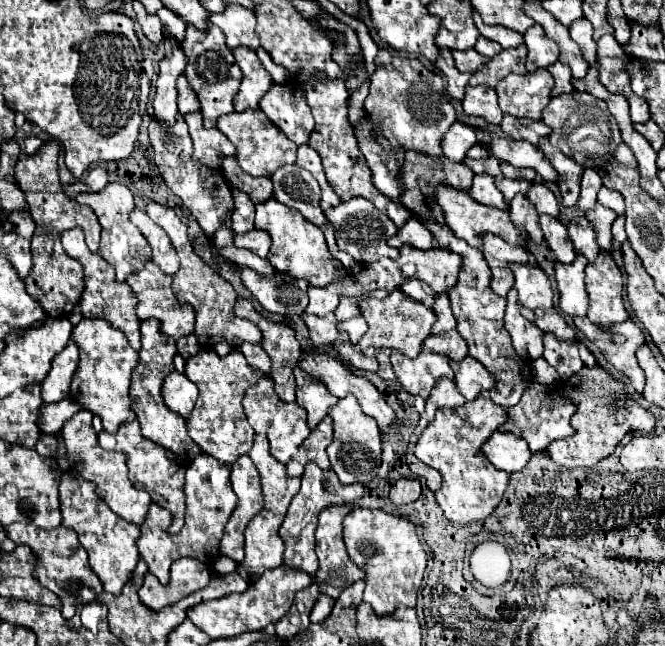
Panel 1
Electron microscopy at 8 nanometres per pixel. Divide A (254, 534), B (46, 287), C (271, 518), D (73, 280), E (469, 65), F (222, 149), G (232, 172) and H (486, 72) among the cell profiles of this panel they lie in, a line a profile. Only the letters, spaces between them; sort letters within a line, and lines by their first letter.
A C
B D
E
F
G
H

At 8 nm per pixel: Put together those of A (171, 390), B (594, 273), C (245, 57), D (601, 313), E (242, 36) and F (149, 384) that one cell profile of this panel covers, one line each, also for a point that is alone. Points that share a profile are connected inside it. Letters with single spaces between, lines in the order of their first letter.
A
B D
C
E
F

